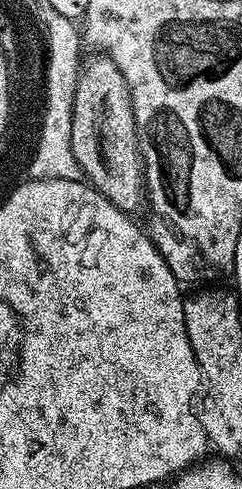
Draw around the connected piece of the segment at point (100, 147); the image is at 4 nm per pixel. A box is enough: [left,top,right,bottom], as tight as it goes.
[73,55,147,215]

